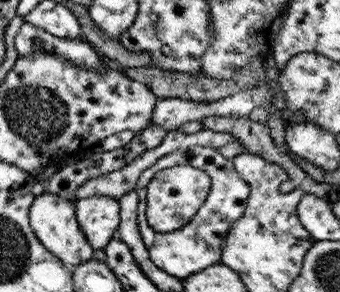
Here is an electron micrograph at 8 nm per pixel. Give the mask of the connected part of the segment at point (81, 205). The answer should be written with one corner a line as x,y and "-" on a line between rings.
109,195
75,200
77,220
94,249
103,250
119,231
120,202

